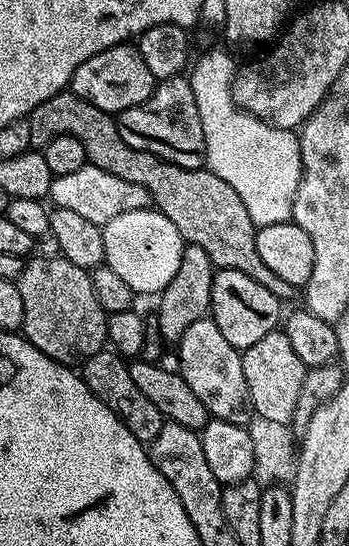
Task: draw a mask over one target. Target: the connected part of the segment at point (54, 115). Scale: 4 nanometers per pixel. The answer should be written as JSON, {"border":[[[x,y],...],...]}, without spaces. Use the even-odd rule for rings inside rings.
{"border":[[[69,91],[52,95],[52,99],[40,103],[40,107],[30,113],[28,120],[32,131],[30,143],[35,150],[40,151],[53,137],[72,135],[84,143],[89,164],[112,175],[120,175],[120,179],[128,179],[128,183],[143,185],[150,192],[153,208],[176,223],[176,231],[180,231],[183,242],[204,247],[211,263],[218,269],[244,271],[244,275],[252,275],[256,283],[264,283],[264,287],[268,287],[268,291],[279,299],[287,299],[296,293],[295,286],[284,283],[280,275],[272,275],[272,271],[264,267],[264,259],[256,255],[256,227],[240,195],[236,195],[236,191],[232,191],[232,187],[228,187],[220,175],[206,167],[181,169],[148,151],[128,147],[128,143],[120,139],[120,131],[111,114],[100,111],[100,107],[92,107],[92,103]]]}

